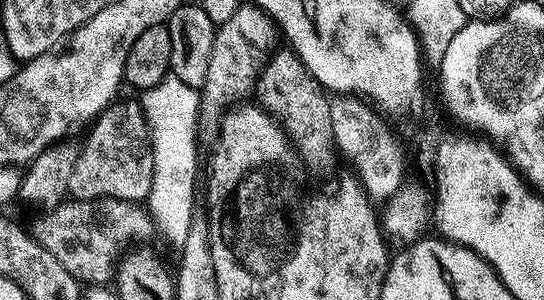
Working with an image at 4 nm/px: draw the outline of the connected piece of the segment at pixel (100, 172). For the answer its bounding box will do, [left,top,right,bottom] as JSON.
[67,100,153,203]

